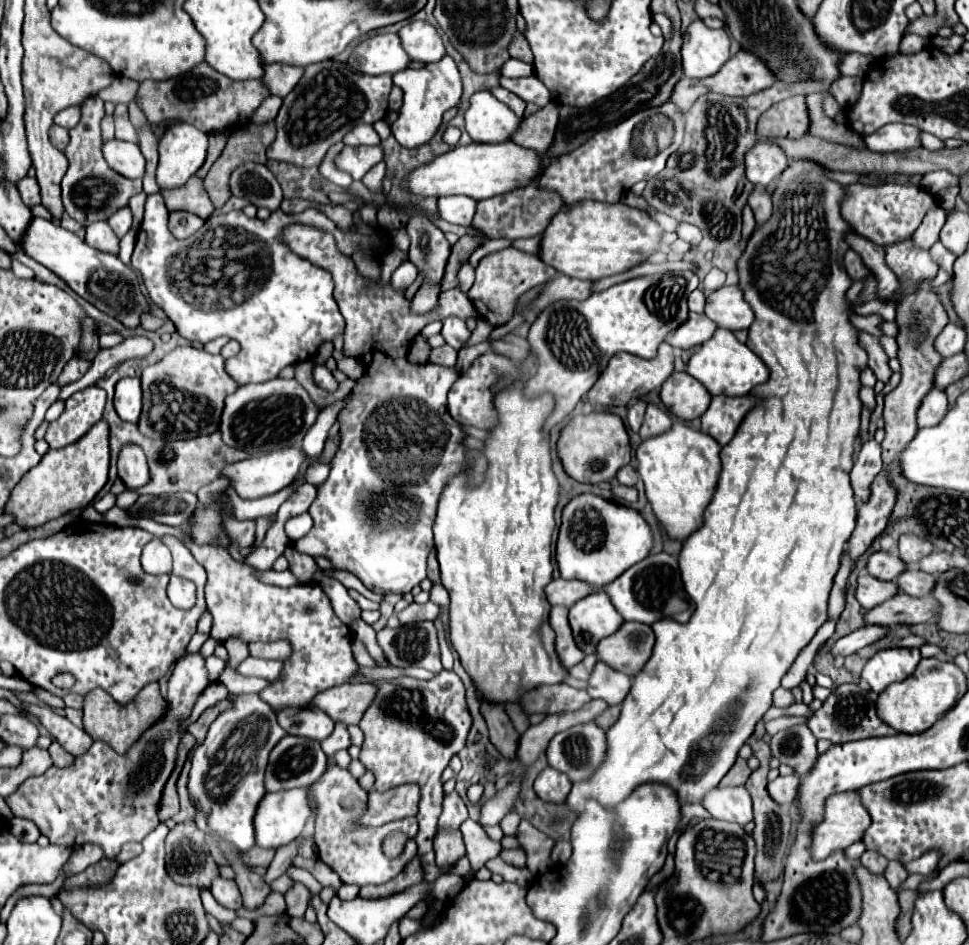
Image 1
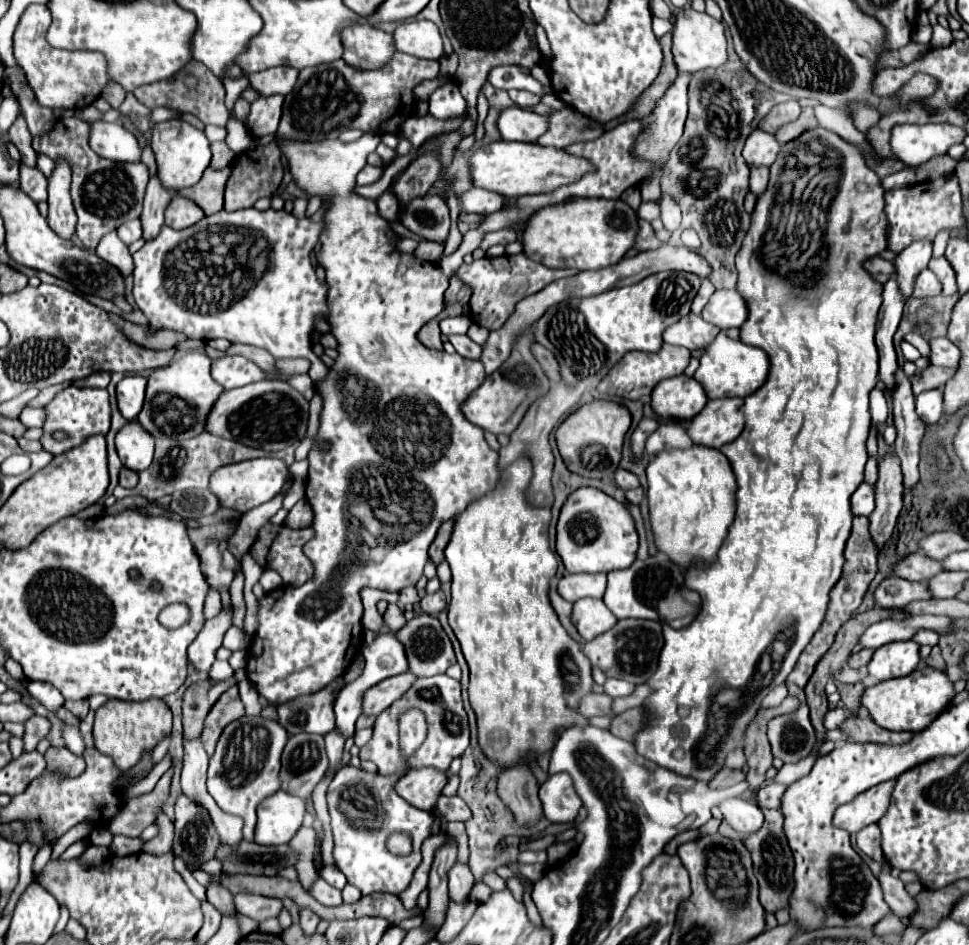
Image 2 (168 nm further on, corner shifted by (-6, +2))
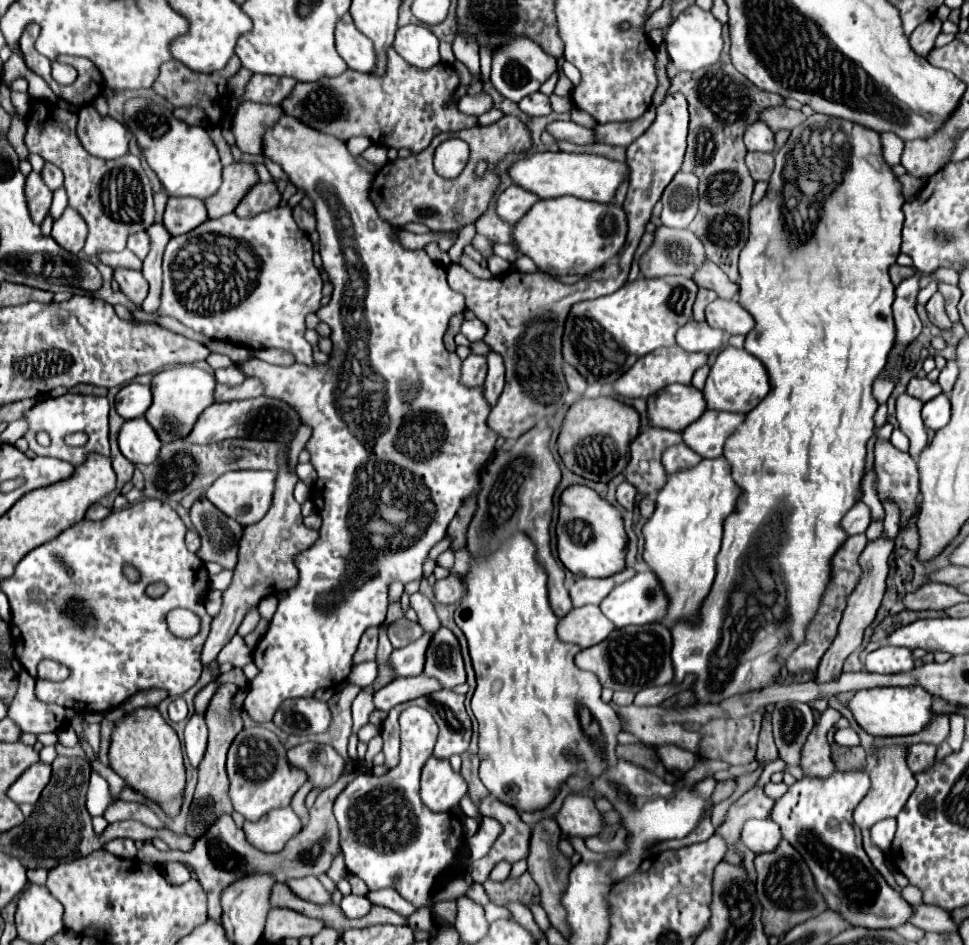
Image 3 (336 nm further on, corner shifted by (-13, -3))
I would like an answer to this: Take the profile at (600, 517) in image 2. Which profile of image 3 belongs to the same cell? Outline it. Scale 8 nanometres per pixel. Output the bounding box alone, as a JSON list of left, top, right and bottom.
[556,486,628,578]

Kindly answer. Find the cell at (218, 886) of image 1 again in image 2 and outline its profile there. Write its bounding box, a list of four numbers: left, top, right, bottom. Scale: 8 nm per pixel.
[233,893,283,923]

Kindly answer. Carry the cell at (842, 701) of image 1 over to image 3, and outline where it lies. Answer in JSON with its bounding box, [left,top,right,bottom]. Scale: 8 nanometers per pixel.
[908,744,936,774]

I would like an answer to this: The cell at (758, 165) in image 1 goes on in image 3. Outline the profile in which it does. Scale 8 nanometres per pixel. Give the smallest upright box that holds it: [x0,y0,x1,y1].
[744,120,774,152]

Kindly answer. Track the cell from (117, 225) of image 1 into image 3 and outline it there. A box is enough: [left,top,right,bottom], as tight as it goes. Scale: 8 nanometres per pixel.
[128,232,150,260]

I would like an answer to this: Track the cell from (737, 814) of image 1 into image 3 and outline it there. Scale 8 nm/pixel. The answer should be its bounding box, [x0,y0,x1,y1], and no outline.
[742,820,782,852]

